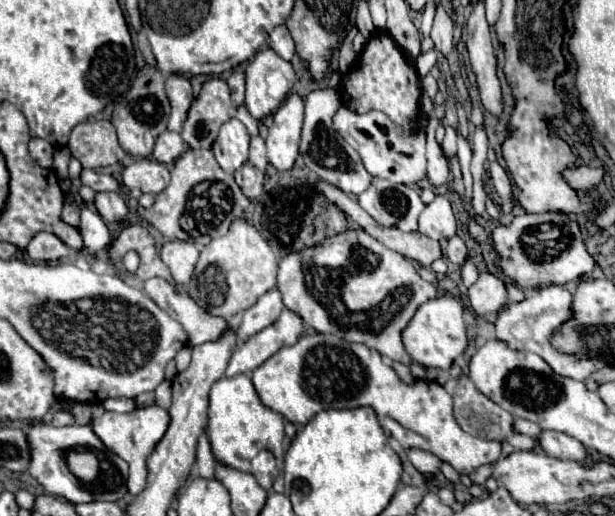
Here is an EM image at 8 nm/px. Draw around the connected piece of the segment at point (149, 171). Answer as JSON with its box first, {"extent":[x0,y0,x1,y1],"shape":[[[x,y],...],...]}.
{"extent":[122,158,170,194],"shape":[[[140,158],[140,160],[136,160],[124,168],[122,182],[130,190],[140,188],[142,192],[158,194],[170,182],[170,172],[164,164],[160,164],[152,158]]]}

